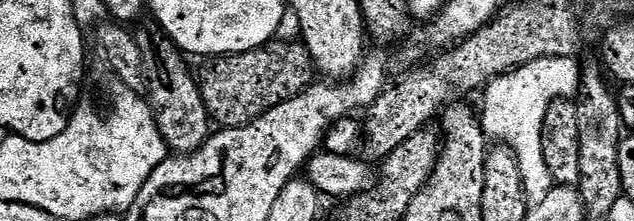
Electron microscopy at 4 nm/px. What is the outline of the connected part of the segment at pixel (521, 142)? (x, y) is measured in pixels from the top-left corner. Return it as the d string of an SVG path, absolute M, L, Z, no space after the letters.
M553 57L541 62L511 70L495 77L484 86L482 109L479 115L483 131L490 140L505 144L513 154L521 171L526 190L552 188L551 173L544 159L542 140L547 120L547 110L553 102L570 100L581 87L578 60L572 57Z

